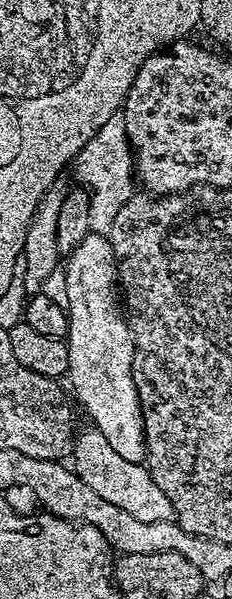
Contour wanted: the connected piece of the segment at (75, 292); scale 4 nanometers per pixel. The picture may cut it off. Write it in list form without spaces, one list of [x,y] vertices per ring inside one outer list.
[[[90,234],[87,238],[83,238],[83,242],[79,242],[79,246],[75,246],[75,250],[71,253],[68,253],[67,259],[64,261],[63,264],[63,270],[65,266],[65,296],[63,295],[64,303],[67,305],[67,311],[69,313],[69,334],[67,337],[67,343],[69,346],[69,370],[67,373],[67,381],[69,380],[68,387],[71,389],[73,387],[72,395],[75,397],[77,395],[76,403],[80,405],[82,404],[83,407],[85,407],[85,412],[87,415],[89,415],[89,420],[92,425],[92,427],[99,433],[103,434],[103,438],[107,438],[107,443],[111,446],[111,450],[115,450],[115,454],[119,454],[122,458],[127,458],[127,462],[135,462],[136,464],[142,463],[146,459],[145,455],[145,423],[143,422],[143,418],[141,417],[141,403],[139,402],[139,394],[135,390],[135,378],[133,377],[133,331],[129,328],[129,322],[127,319],[127,313],[123,307],[123,300],[122,297],[119,295],[119,277],[117,274],[117,259],[115,258],[115,254],[113,253],[113,247],[111,246],[111,242],[109,241],[108,235],[105,234]]]

